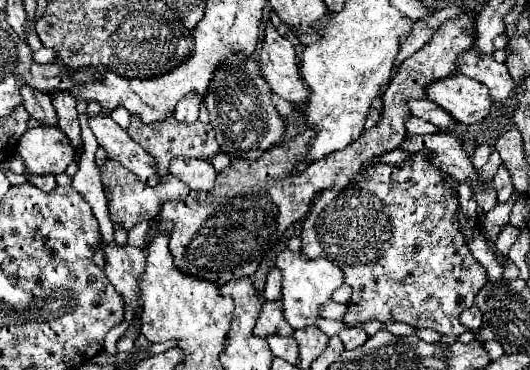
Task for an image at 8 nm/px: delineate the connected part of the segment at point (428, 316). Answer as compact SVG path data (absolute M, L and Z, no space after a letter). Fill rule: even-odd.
M423 150L423 152L417 152L411 156L409 162L405 162L403 168L399 166L389 166L389 164L375 164L375 166L369 166L367 168L367 176L357 182L357 184L349 184L349 188L343 188L343 190L325 190L319 194L319 198L313 202L305 222L303 222L303 228L301 228L301 254L309 260L317 260L317 258L327 258L331 260L333 264L337 264L345 276L345 284L353 286L353 296L351 296L351 302L347 306L347 314L343 318L345 324L349 326L361 326L363 322L369 322L369 320L379 320L379 322L405 322L413 328L417 326L423 326L423 328L431 328L431 330L437 330L441 334L449 334L449 336L457 336L457 334L463 334L467 332L467 328L463 328L459 324L459 314L467 308L471 308L475 302L475 294L481 290L481 286L487 282L487 272L485 268L471 256L467 244L465 244L465 236L459 228L459 202L457 202L457 190L453 188L453 184L445 184L447 180L443 178L441 170L433 166L433 158L431 158L431 152L429 150Z

